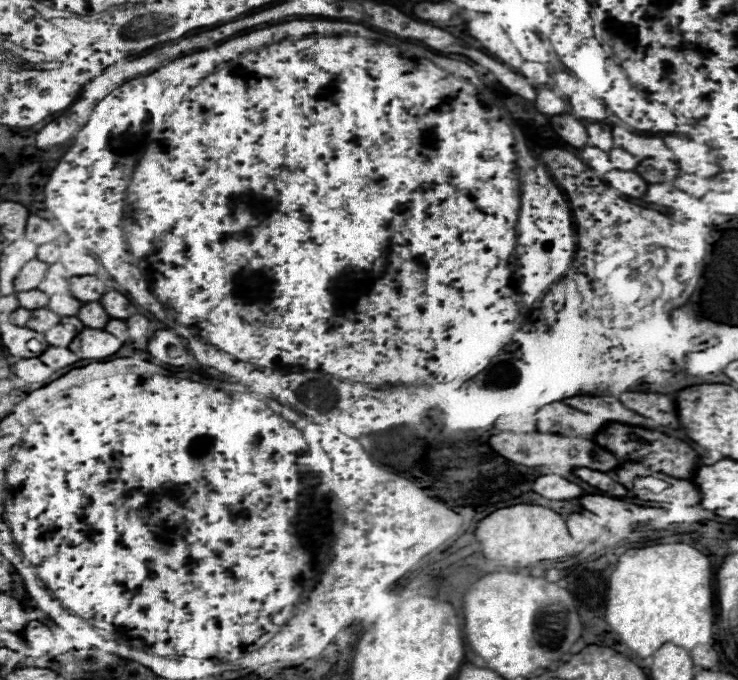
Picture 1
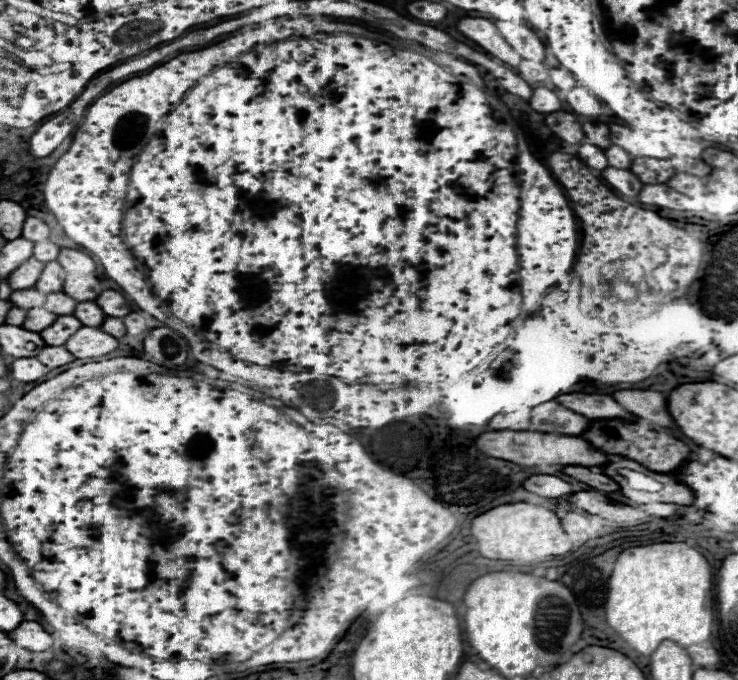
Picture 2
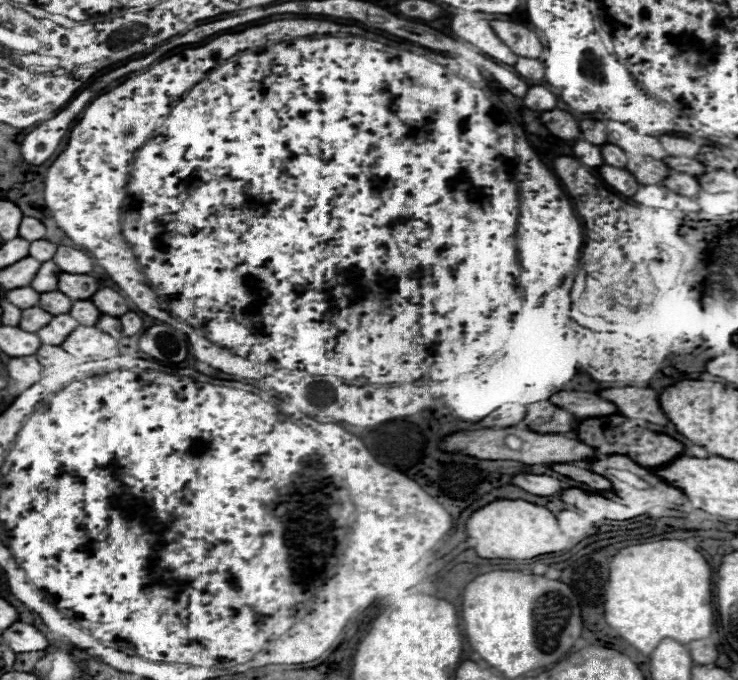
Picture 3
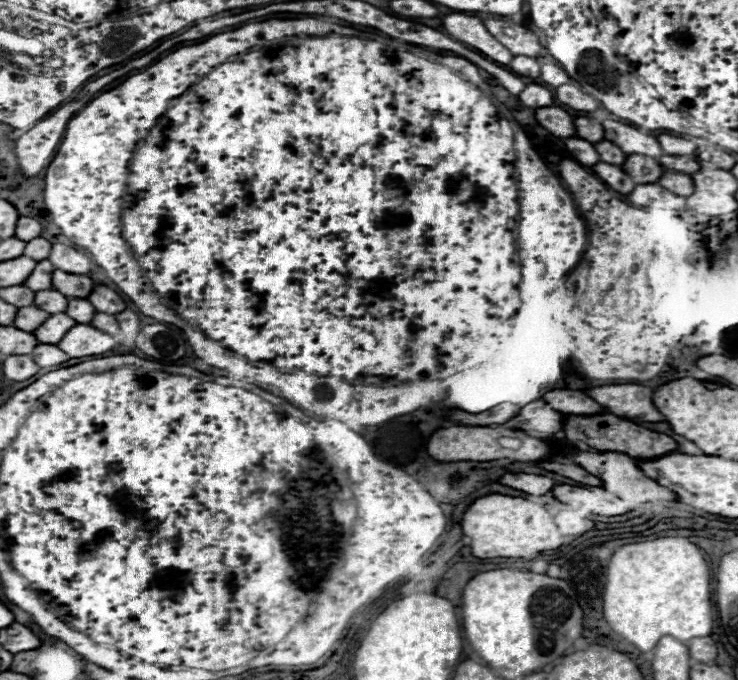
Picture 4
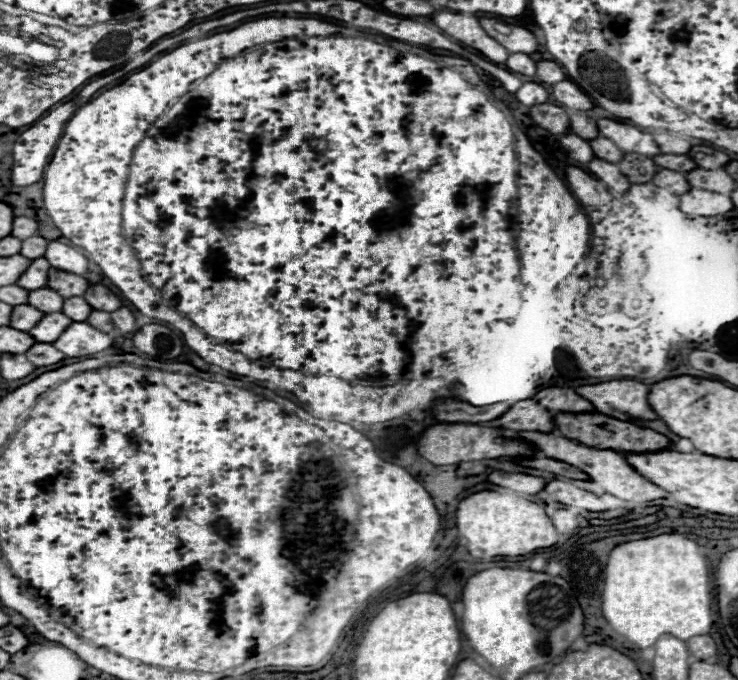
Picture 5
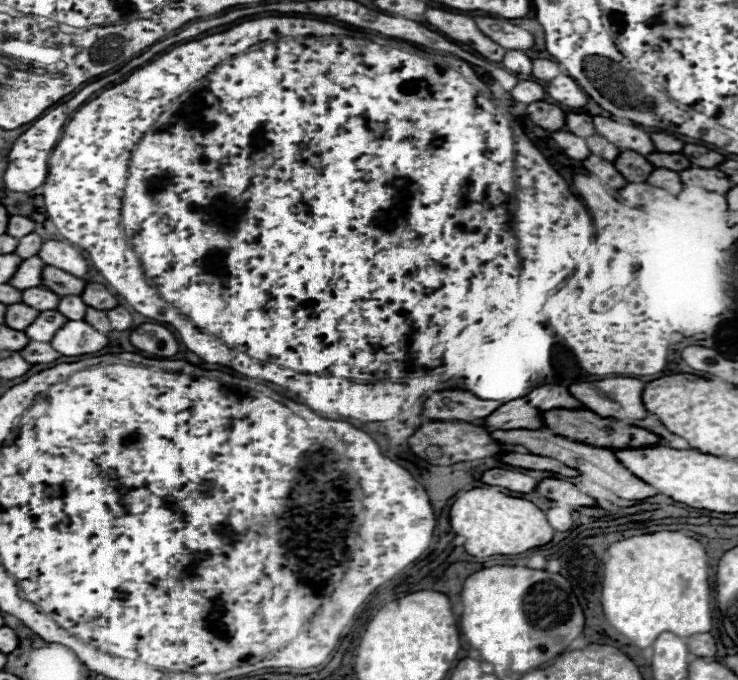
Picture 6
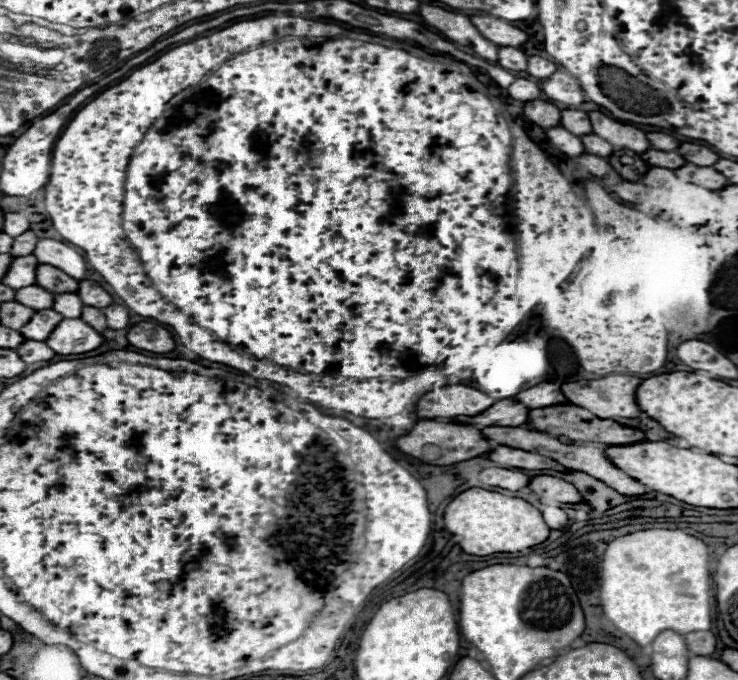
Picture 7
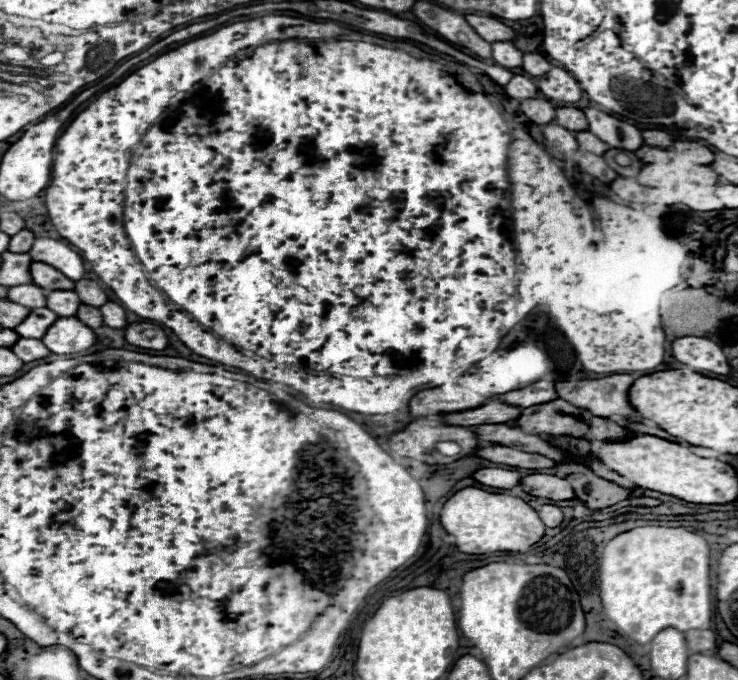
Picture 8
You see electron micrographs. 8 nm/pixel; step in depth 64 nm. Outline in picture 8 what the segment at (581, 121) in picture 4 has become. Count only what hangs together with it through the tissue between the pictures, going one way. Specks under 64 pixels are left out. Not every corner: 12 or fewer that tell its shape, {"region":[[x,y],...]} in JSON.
{"region":[[558,108],[556,124],[572,132],[588,130],[584,112]]}

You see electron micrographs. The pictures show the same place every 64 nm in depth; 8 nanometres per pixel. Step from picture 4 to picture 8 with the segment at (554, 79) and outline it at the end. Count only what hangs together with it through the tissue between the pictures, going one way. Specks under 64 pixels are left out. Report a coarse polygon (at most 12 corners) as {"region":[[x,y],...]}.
{"region":[[524,54],[522,70],[542,76],[552,64],[540,54]]}

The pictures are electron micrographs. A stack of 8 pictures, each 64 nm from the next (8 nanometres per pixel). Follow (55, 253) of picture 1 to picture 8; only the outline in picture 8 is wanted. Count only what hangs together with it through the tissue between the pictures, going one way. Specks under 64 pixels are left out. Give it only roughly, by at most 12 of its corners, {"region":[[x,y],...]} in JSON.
{"region":[[30,230],[10,238],[8,250],[24,254],[36,236]]}

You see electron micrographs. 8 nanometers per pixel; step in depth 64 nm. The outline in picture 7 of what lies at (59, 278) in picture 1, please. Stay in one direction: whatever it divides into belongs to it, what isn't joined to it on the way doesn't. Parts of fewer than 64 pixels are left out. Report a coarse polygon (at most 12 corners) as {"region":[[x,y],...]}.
{"region":[[36,256],[14,258],[2,284],[18,290],[36,284]]}

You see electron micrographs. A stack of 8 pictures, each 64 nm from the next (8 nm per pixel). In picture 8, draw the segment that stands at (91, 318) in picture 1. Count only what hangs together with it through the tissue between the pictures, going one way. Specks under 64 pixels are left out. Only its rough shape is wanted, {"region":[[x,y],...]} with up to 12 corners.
{"region":[[72,290],[48,292],[46,308],[76,316],[80,298]]}

